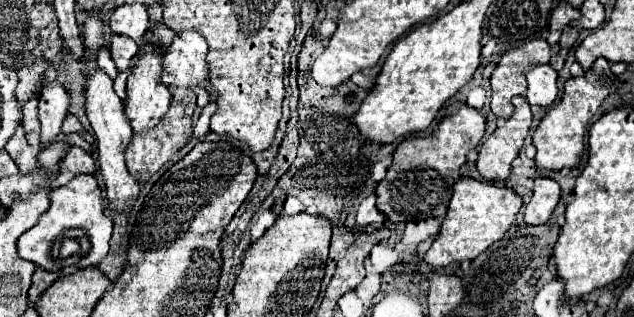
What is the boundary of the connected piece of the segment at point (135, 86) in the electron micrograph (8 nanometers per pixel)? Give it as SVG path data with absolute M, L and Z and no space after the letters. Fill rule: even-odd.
M146 44L142 52L144 54L140 54L136 58L136 66L128 78L126 100L124 100L124 112L126 112L126 118L128 118L134 134L152 130L164 118L164 114L168 112L168 106L170 106L170 90L158 82L158 74L162 74L162 54L164 52L152 44Z

